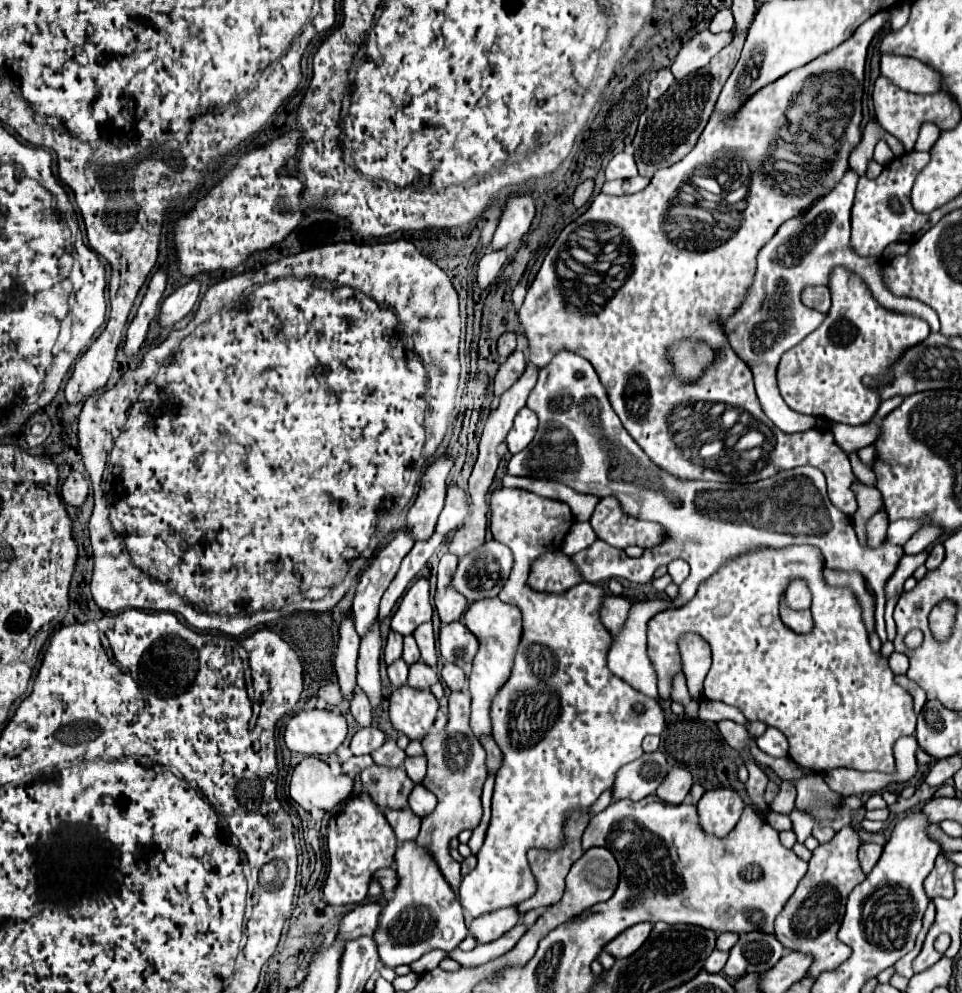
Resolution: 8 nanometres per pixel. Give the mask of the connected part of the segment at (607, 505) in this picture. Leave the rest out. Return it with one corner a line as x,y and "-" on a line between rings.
615,497
601,499
589,523
601,541
617,549
625,549
629,545
639,545
643,549
655,547
663,541
663,535
665,535
659,523
637,521
627,517
621,511

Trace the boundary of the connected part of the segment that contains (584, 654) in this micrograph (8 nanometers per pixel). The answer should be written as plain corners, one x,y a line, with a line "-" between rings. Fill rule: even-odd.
497,487
491,493
491,533
497,541
505,543
513,551
515,563
505,587
499,593
499,597
507,603
503,603
499,597
481,599
477,603
471,603
463,617
467,629
479,641
479,651
473,659
473,671
469,677
469,689
473,699
471,729
477,737
481,737
481,735
489,735
493,725
493,737
499,749
503,751
503,763
495,779
491,823
487,829
487,837
477,853
477,867
463,877
463,883
459,887
461,905
467,911
467,915
473,919
483,913
497,911
501,907
517,907
517,903
523,903
525,899
533,897
537,891
537,881
525,859
527,849
537,847
547,851
559,851
567,843
565,839
567,817
575,811
579,811
581,815
591,815
591,805
597,801
597,797
605,789
613,787
617,769
643,755
641,751
643,737
659,735
665,727
663,709
659,707
657,699
639,693
637,689
633,689
629,683
621,681
607,669
607,649
611,645
611,635
599,621
599,607
605,591
599,585
582,582
563,593
543,593
543,591
535,591
527,583
531,563
545,551
559,549
573,521
575,517
567,503
545,499
531,491
511,489
511,487
-
633,703
645,703
645,715
631,713

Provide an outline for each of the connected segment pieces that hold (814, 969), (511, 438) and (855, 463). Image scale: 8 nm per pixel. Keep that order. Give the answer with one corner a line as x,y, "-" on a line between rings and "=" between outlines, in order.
851,825
837,831
831,841
819,845
813,851
807,875
801,879
797,891
789,897
783,913
775,921
775,937
783,943
783,947
813,955
815,961
809,969
811,977
835,969
851,955
851,949
837,939
837,931
845,915
845,899
849,897
853,887
865,879
857,861
859,845
861,839
=
523,407
515,417
513,431
509,431
509,435
507,435
509,451
511,453
523,451
535,437
535,429
537,429
537,415
531,409
=
851,453
851,455
849,455
849,459
851,459
853,473
859,477
859,481
861,481
861,483
865,483
865,485
869,485
869,487
875,487
877,479
875,479
873,469
871,469
871,467
867,467
867,465
863,465
863,463
859,461
859,457
857,457
857,453

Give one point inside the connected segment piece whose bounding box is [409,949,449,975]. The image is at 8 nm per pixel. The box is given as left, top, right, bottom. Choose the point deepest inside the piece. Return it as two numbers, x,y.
430,960

